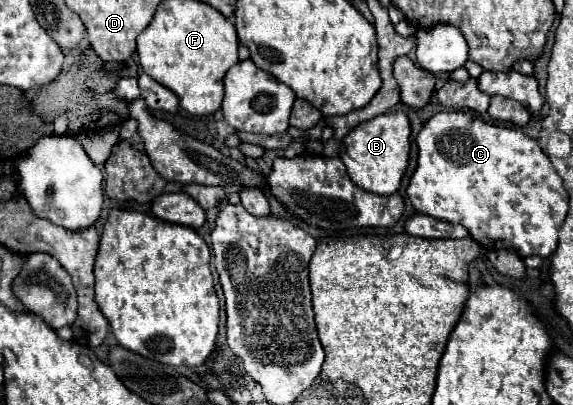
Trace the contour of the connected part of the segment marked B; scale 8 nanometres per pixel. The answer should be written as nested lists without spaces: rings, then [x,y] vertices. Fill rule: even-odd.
[[[389,111],[383,115],[377,115],[369,121],[359,123],[355,129],[351,129],[343,141],[339,157],[347,167],[347,173],[351,181],[371,193],[377,195],[391,195],[399,189],[401,177],[407,169],[407,157],[409,157],[409,119],[403,111]]]

